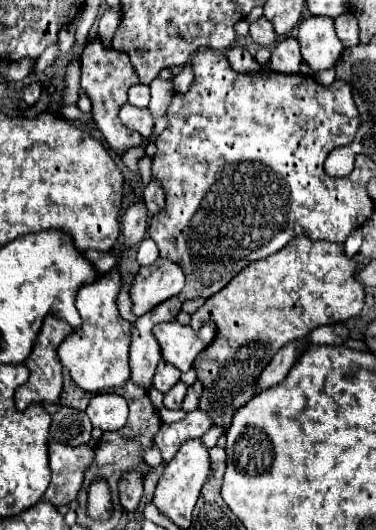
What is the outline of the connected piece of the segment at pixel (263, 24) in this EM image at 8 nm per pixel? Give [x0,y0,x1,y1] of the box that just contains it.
[250,17,276,47]

